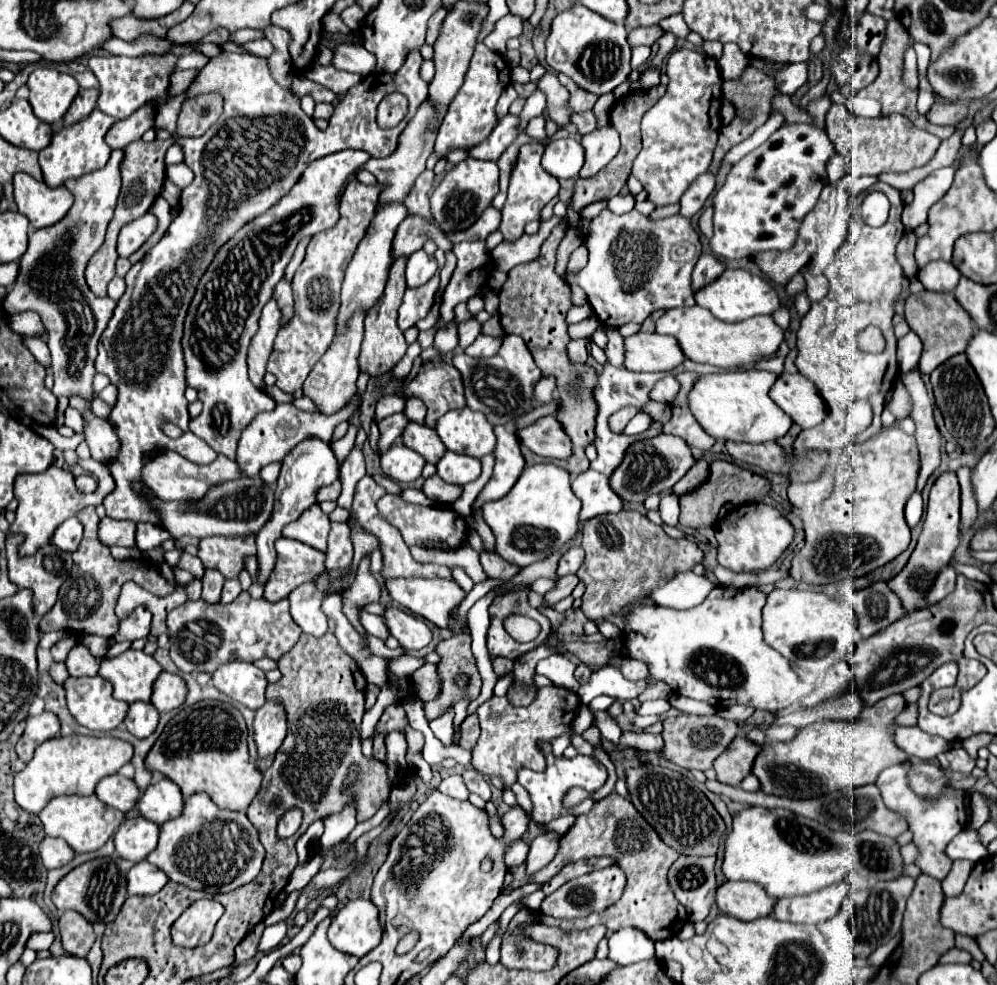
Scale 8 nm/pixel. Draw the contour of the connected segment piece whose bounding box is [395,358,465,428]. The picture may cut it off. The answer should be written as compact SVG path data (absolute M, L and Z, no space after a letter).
M435 358L431 362L423 362L417 376L395 390L397 396L403 398L419 398L427 406L427 424L433 428L435 422L453 408L465 406L463 396L463 384L459 370L451 364L445 364L441 358Z

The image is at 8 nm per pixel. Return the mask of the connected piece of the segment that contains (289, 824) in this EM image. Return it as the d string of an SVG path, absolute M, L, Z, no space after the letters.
M297 808L289 810L289 812L281 818L281 822L279 822L279 826L277 826L279 838L289 838L289 836L293 836L293 834L297 832L299 824L301 824L301 810L297 810Z

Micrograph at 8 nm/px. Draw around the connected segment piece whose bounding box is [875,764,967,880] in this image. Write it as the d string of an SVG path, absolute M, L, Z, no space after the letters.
M895 764L895 766L885 768L879 774L879 778L877 778L875 784L881 790L885 806L889 810L893 810L895 814L903 816L907 820L907 824L909 824L909 830L913 832L913 842L919 848L919 854L915 858L915 866L923 874L933 876L937 880L943 880L949 874L951 864L953 864L947 858L947 854L945 854L945 846L965 828L965 822L967 822L965 808L963 808L963 792L951 788L951 796L947 794L947 796L943 796L935 804L935 814L927 814L925 804L919 798L915 798L915 794L909 790L909 784L907 784L907 766L905 764Z

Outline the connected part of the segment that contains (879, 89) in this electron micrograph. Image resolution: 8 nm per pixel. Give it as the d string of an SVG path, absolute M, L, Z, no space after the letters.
M889 20L887 22L887 32L885 32L885 40L883 40L883 46L881 46L881 52L877 56L877 62L879 62L879 76L875 78L873 84L867 86L867 92L871 98L875 98L879 104L881 104L881 114L883 116L889 116L889 114L903 114L907 116L913 124L917 124L917 128L923 128L931 134L935 134L937 138L945 140L949 138L955 128L953 126L937 126L937 124L931 124L927 118L919 116L917 110L915 110L915 104L917 104L917 90L913 88L907 88L903 84L903 54L905 50L909 48L909 34L907 30L901 26L899 20Z

